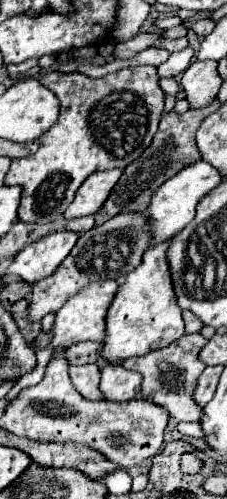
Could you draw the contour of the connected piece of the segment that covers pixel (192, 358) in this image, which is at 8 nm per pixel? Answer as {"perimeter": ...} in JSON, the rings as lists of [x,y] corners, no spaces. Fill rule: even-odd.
{"perimeter":[[[201,333],[183,335],[179,341],[171,343],[165,349],[123,361],[123,367],[129,371],[139,371],[143,375],[143,399],[165,407],[177,421],[199,421],[203,409],[193,401],[193,387],[197,377],[205,369],[205,363],[199,361],[199,351],[205,347],[205,343],[207,339]]]}

